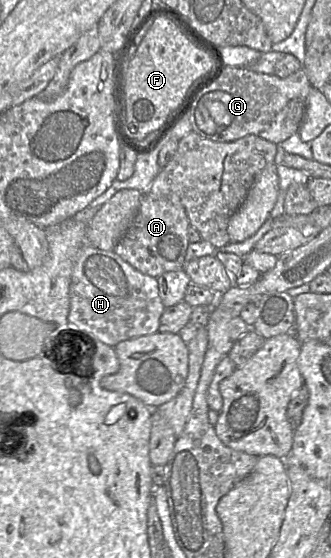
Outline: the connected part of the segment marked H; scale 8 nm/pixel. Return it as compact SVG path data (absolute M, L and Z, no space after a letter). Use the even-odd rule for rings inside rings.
M91 244L80 250L72 271L68 314L68 322L75 331L114 348L121 342L157 333L165 309L161 302L157 278L139 272L114 251L100 250Z

